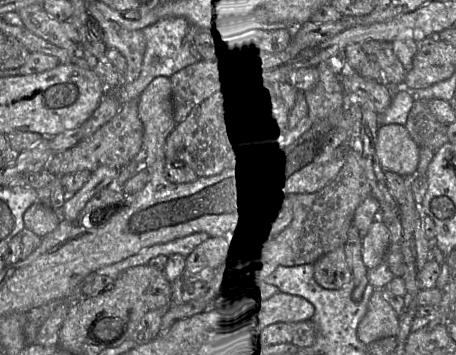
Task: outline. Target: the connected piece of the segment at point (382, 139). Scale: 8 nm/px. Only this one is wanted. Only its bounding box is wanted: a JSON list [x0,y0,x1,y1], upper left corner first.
[371,124,419,176]

